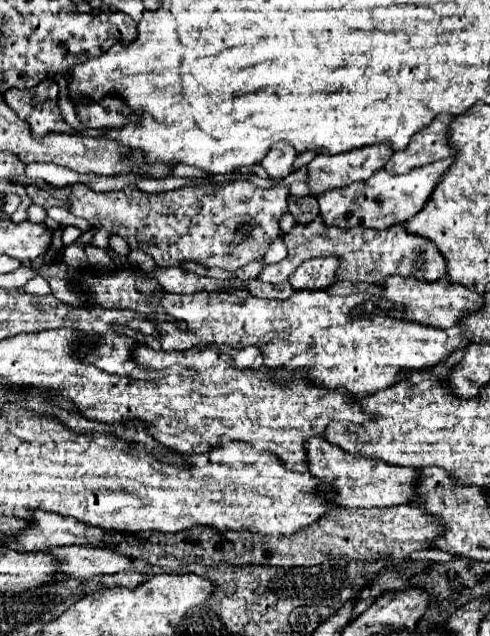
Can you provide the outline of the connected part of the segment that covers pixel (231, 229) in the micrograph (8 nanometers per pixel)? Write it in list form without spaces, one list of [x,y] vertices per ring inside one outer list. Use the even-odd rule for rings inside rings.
[[[237,180],[231,184],[205,184],[205,186],[187,186],[171,192],[161,194],[145,194],[135,186],[127,186],[117,192],[95,192],[85,184],[73,184],[71,194],[67,200],[53,198],[47,190],[37,188],[35,184],[27,186],[27,194],[31,196],[33,204],[43,206],[45,210],[51,206],[65,208],[75,216],[89,220],[95,226],[95,236],[91,244],[97,248],[105,248],[105,242],[111,234],[121,234],[131,250],[139,248],[147,252],[159,268],[181,266],[181,262],[191,260],[201,264],[203,268],[223,268],[223,270],[237,270],[253,260],[261,260],[269,244],[279,236],[279,218],[287,212],[287,196],[289,186],[273,186],[273,188],[257,188],[249,180]]]

